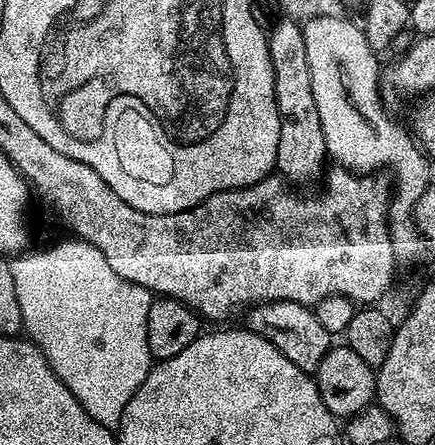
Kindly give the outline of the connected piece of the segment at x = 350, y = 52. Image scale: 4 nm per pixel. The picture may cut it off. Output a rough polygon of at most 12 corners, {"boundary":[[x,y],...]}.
{"boundary":[[346,16],[301,23],[326,153],[372,172],[358,130],[391,118],[379,55]]}

